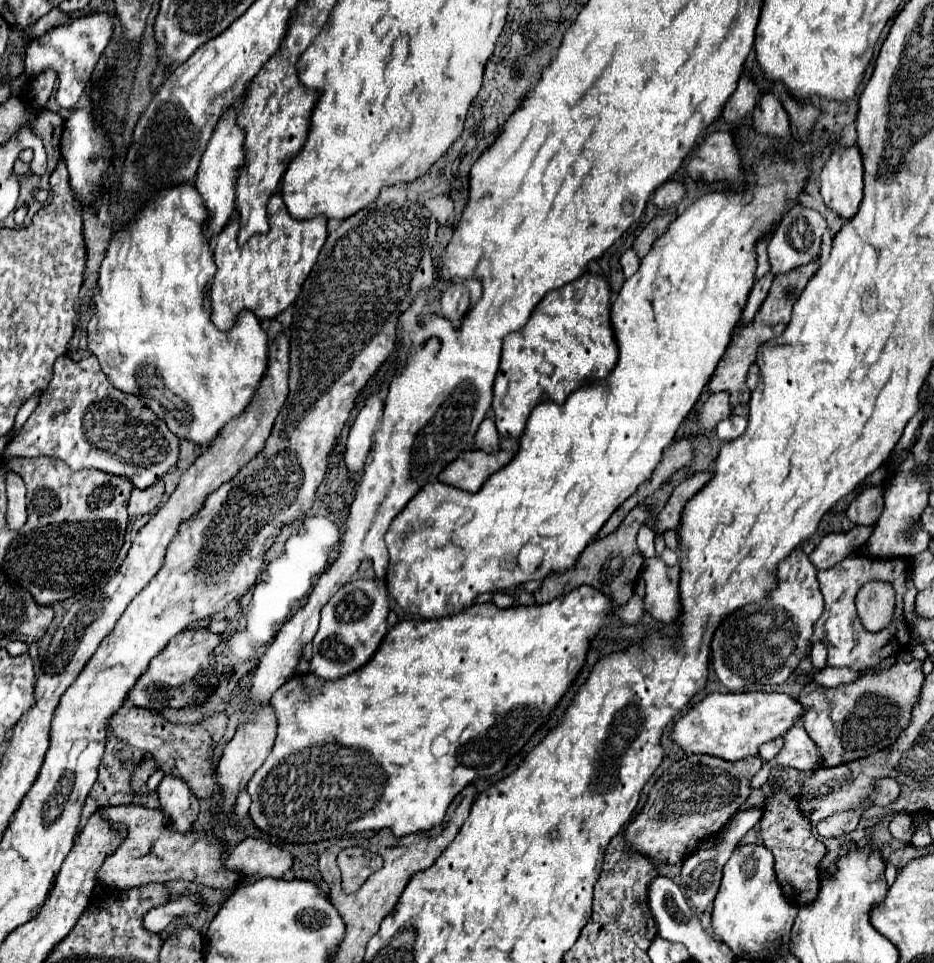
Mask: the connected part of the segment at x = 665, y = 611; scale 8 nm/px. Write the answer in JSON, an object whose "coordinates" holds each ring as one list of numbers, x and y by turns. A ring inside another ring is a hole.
{"coordinates":[[653,558,653,560,645,560,645,568,641,578,645,580,645,588,647,594,643,598,645,602,645,610,661,624,671,624,679,618,681,614,681,600,679,600,679,566,669,568,661,558]]}

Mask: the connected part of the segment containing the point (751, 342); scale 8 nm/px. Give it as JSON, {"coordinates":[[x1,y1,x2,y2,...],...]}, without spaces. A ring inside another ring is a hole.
{"coordinates":[[813,262,813,264,801,266,799,270,793,270,793,272,775,276,773,286,771,286,771,290,769,290,769,296,767,296,765,302,761,304,761,308,759,308,759,312,755,314,755,318,753,318,749,324,745,324,745,328,741,328,741,330,733,336,733,340,731,340,731,344,729,344,729,348,727,348,725,358,721,360,721,364,719,364,719,368,715,370,711,382,707,384,709,392,729,392,729,402,731,402,731,406,749,402,751,392,749,392,749,388,747,388,747,384,745,384,745,376,747,376,749,366,755,362,757,348,759,348,761,344,765,344,767,340,781,336,781,332,783,332,785,326,789,324,791,306,793,306,795,300,801,296,801,292,805,290,809,278,817,272,817,268,819,268,819,262]]}

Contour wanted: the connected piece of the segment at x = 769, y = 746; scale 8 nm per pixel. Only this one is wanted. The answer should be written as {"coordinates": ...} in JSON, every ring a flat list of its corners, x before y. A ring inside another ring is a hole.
{"coordinates":[[777,738,777,740,773,740,773,742,767,742,763,748,759,748,759,756,761,756,761,760,771,760,773,756,777,756,777,752,781,750,781,746,783,746,783,740,781,738]]}

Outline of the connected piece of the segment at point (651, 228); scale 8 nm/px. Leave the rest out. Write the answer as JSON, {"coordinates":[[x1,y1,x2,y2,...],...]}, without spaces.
{"coordinates":[[663,214,663,216,653,218,653,220,643,228,643,232,637,236,637,240,635,240,635,244,633,244,633,248,639,252,641,258,649,252,651,244,667,230,667,226,669,226,669,222,671,222,673,218,675,218,675,214]]}

